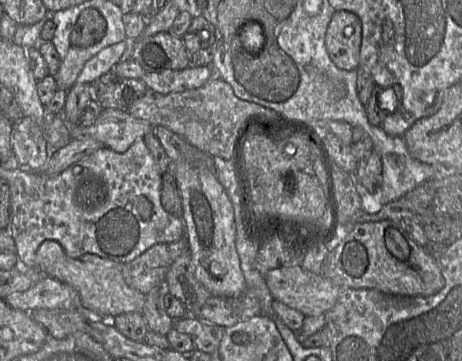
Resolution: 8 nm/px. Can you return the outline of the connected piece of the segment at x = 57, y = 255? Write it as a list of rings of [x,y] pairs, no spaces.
[[[45,240],[37,249],[35,262],[43,275],[72,286],[79,294],[80,306],[94,316],[114,318],[122,313],[141,313],[145,295],[129,286],[122,275],[122,263],[87,253],[79,258],[66,255],[61,244],[55,240]]]

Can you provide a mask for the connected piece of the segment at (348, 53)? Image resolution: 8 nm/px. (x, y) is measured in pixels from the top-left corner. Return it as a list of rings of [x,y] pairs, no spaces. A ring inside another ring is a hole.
[[[346,10],[335,11],[325,37],[327,52],[334,64],[344,70],[359,67],[362,38],[361,21]]]

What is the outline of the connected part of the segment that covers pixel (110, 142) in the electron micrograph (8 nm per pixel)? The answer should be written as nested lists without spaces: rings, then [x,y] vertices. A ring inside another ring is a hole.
[[[103,109],[93,124],[77,124],[70,130],[72,139],[92,138],[116,152],[125,152],[140,137],[154,131],[148,121],[136,118],[127,111]]]

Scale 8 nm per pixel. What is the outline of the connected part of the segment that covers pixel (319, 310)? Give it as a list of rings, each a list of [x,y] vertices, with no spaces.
[[[290,263],[270,270],[264,276],[266,285],[274,300],[302,313],[305,317],[325,314],[337,302],[342,289],[323,274],[314,274],[305,270],[299,263]]]

